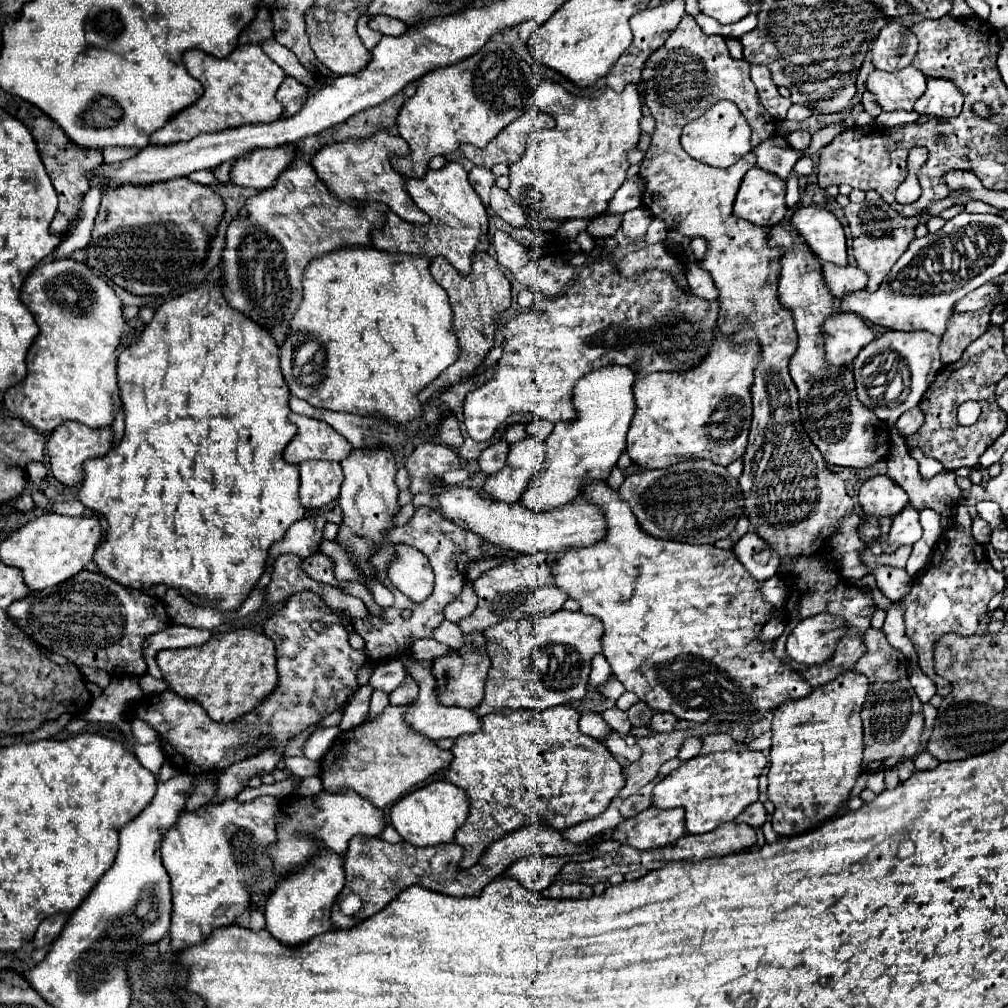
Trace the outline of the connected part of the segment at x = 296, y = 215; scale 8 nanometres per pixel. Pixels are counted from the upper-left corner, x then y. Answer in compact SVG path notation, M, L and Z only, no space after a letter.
M297 156L293 164L277 178L273 188L267 188L247 200L245 216L239 216L227 228L227 244L221 254L221 282L227 304L241 314L247 314L259 326L265 326L265 330L269 330L275 342L281 346L287 338L289 320L303 298L301 282L307 264L315 258L321 258L325 252L335 252L347 246L371 246L371 228L381 228L387 212L389 208L383 204L365 204L363 208L357 208L339 200L333 192L329 192L315 170Z

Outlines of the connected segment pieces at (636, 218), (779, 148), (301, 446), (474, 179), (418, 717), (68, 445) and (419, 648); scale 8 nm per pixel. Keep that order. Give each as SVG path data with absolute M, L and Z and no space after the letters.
M635 208L635 210L629 210L627 214L623 214L621 228L623 228L627 238L637 240L647 232L651 220L653 220L653 216L651 216L651 212L647 208Z
M781 136L765 140L761 146L753 150L757 154L757 166L777 174L779 178L787 178L795 166L795 162L803 156L803 152L787 146L787 140Z
M291 412L289 422L297 426L297 434L285 448L287 462L299 464L311 458L341 462L353 450L353 446L343 436L339 436L339 432L335 432L321 420L313 420Z
M473 166L469 172L469 182L475 188L475 192L479 194L483 206L489 206L489 190L495 184L495 174L489 168Z
M416 660L407 663L409 675L416 681L419 686L417 700L411 702L409 712L407 712L407 724L413 730L419 730L423 736L431 740L441 740L441 738L459 738L463 734L473 734L481 730L481 718L467 708L447 708L437 702L435 694L435 678L431 674L431 668L423 667Z
M63 422L49 438L47 442L47 452L49 452L49 462L51 462L51 472L53 476L65 484L65 486L75 486L79 484L85 474L83 474L83 462L89 460L89 458L99 458L99 456L105 456L109 454L111 446L113 446L113 432L111 428L107 430L93 430L93 428L87 428L79 422Z
M417 640L417 642L413 642L413 646L411 646L411 652L413 652L413 656L417 658L417 660L435 660L439 654L443 654L443 652L447 652L447 650L451 650L449 646L443 646L443 644L439 644L439 642L435 642L435 640Z

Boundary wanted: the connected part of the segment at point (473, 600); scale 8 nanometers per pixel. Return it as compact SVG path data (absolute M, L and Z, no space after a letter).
M465 582L459 598L455 598L453 602L449 602L445 606L445 618L449 622L459 622L461 618L469 616L475 610L475 606L477 606L477 594L475 594L471 582Z

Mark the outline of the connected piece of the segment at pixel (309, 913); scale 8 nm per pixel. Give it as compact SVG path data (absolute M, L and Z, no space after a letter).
M325 850L321 856L315 856L313 862L305 864L301 870L287 876L267 900L265 920L267 930L275 940L283 942L283 946L299 946L309 942L313 936L331 930L331 906L339 892L345 886L343 860L331 850Z

